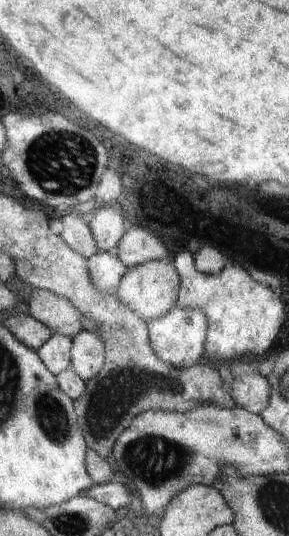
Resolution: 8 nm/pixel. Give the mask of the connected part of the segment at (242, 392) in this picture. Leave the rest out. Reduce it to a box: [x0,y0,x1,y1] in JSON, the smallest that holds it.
[228,358,270,415]

